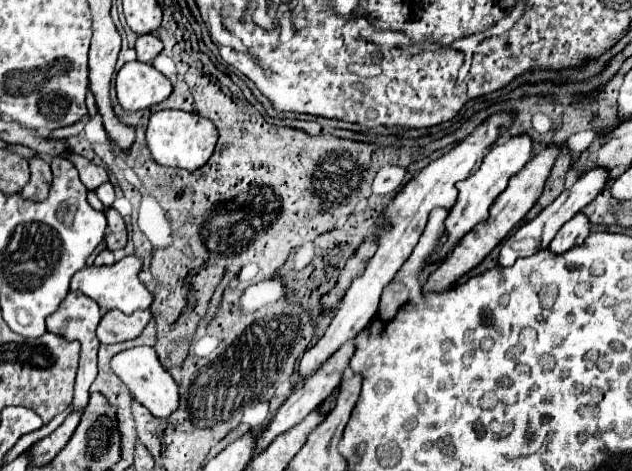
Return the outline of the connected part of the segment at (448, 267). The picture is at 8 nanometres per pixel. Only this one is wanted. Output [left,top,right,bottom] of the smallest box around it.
[423,143,563,291]

